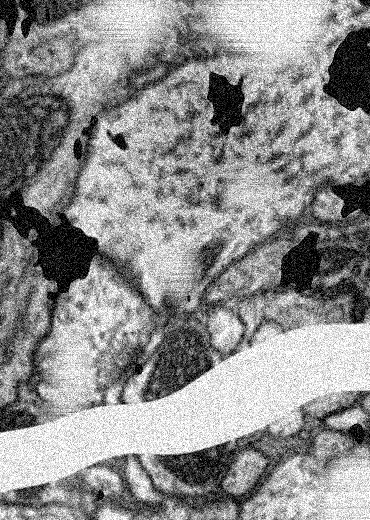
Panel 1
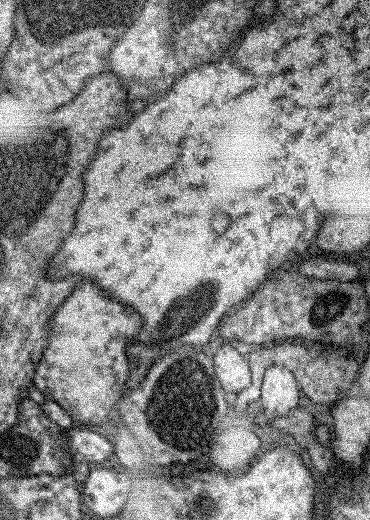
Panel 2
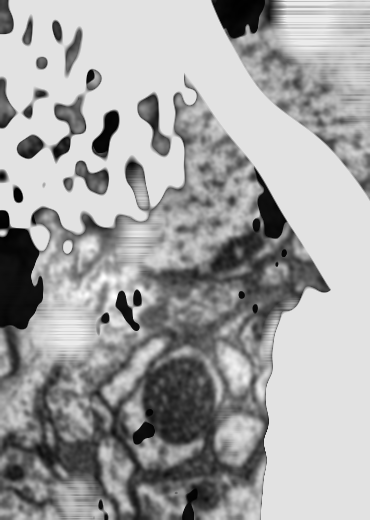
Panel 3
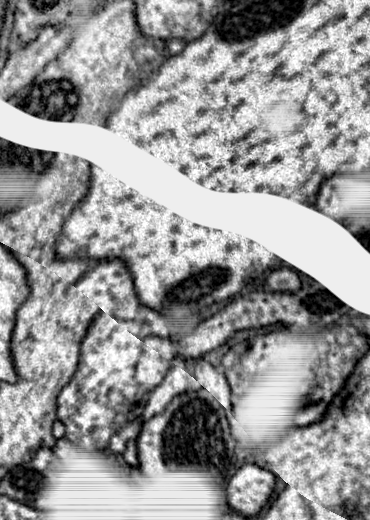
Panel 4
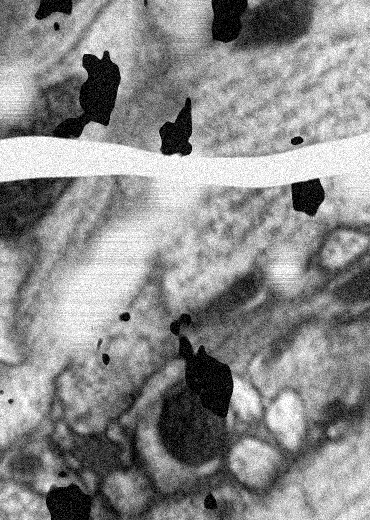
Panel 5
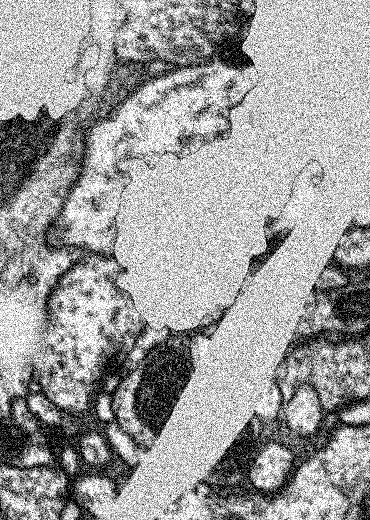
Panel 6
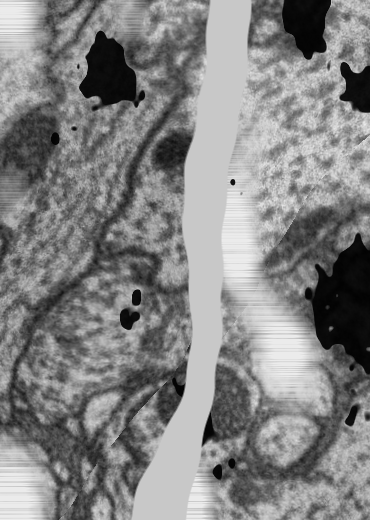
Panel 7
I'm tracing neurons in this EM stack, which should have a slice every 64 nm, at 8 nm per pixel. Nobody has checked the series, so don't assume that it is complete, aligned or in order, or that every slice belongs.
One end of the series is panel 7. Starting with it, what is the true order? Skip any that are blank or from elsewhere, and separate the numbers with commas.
7, 3, 5, 4, 6, 1, 2

